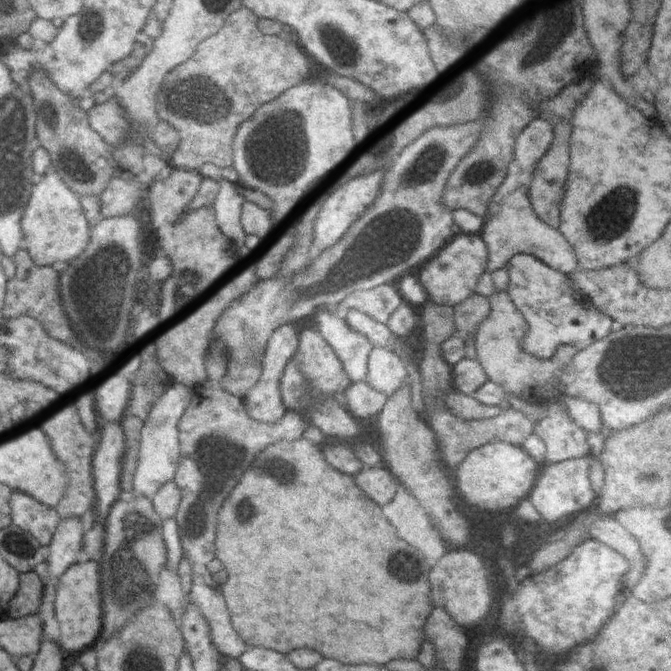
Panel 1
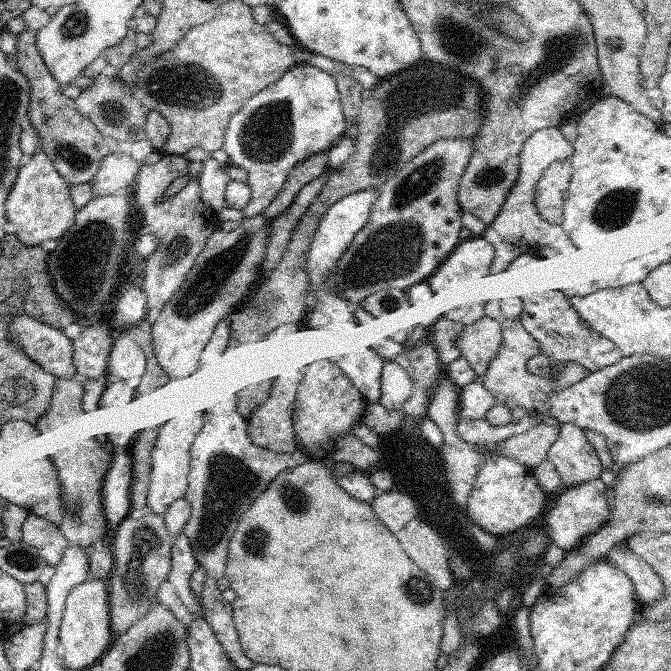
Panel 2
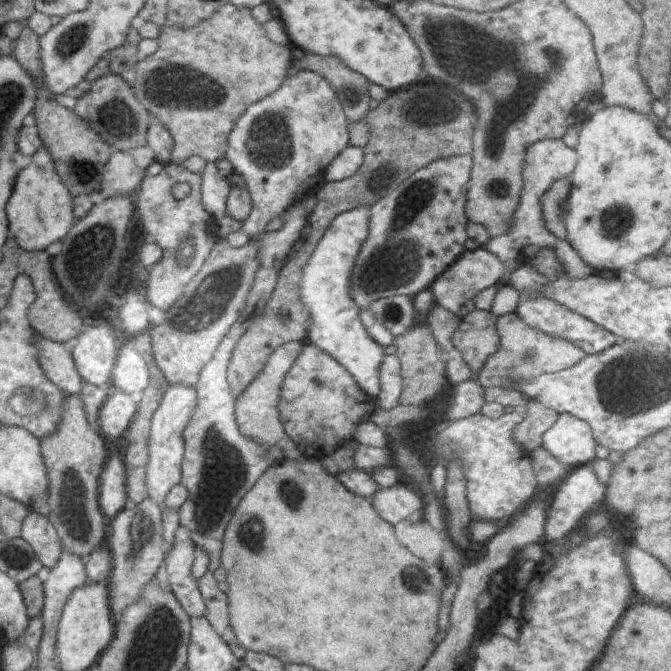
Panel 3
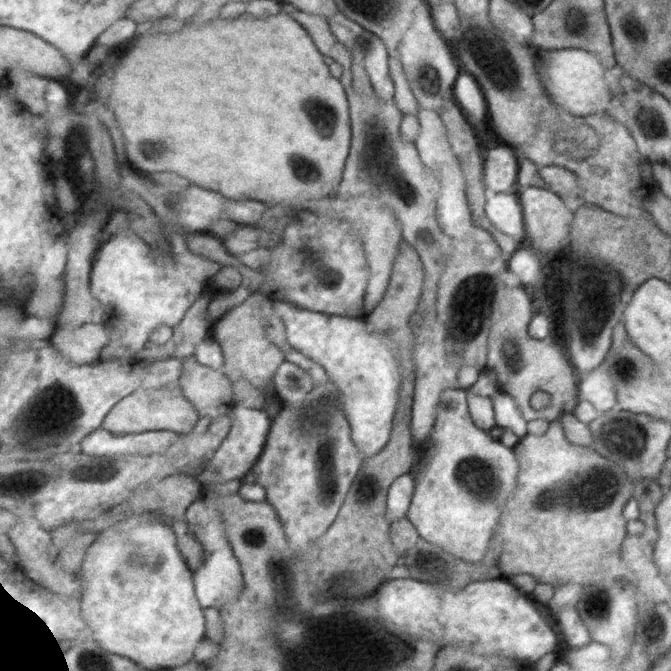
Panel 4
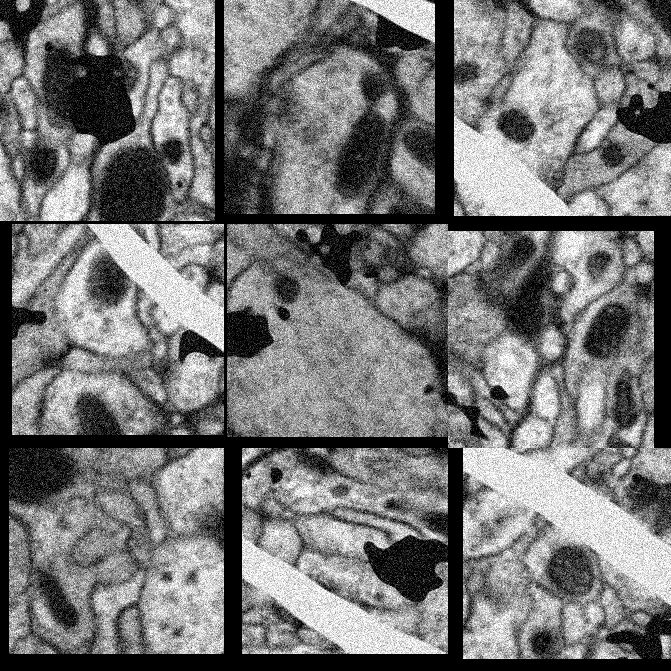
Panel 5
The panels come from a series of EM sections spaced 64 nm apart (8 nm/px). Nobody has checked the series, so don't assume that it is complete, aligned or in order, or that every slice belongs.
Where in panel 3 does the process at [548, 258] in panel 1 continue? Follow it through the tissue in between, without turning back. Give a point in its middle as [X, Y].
[546, 162]

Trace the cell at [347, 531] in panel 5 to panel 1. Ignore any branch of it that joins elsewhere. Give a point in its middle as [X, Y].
[499, 345]

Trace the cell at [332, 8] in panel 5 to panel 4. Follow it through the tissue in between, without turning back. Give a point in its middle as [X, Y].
[79, 307]

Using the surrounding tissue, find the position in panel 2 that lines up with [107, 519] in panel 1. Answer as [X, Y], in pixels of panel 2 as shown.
[117, 536]

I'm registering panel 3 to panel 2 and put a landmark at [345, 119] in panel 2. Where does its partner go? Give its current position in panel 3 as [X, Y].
[348, 127]

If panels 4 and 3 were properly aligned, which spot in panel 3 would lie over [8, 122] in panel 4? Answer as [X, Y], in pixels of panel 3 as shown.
[538, 670]

